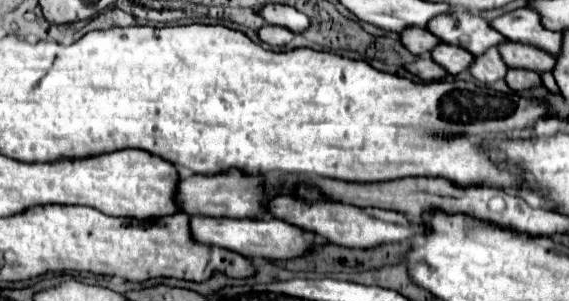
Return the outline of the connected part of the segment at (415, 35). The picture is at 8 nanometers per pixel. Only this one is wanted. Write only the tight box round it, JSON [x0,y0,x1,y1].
[399,27,439,57]

